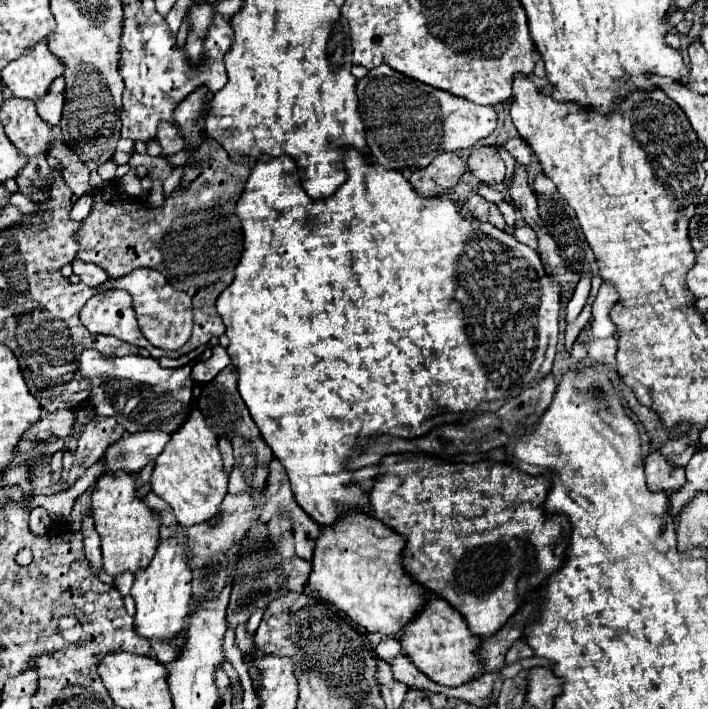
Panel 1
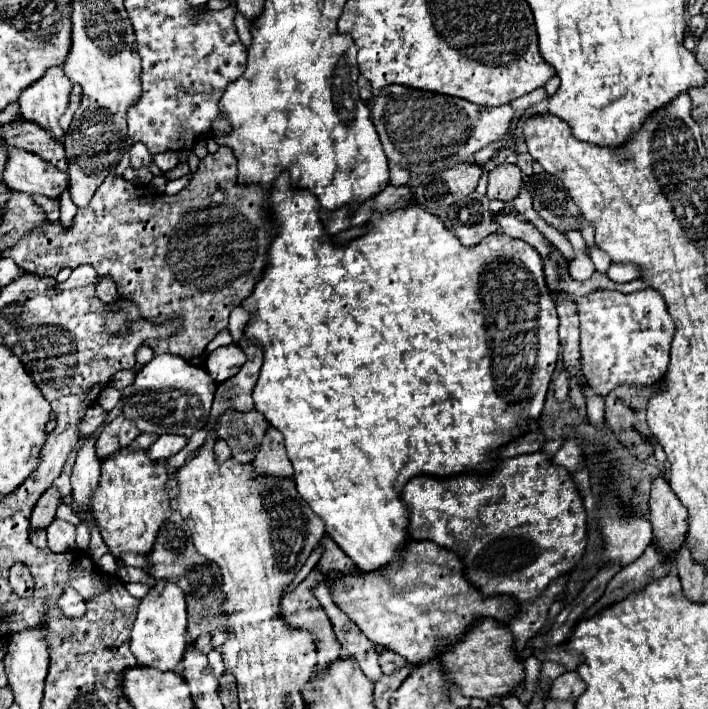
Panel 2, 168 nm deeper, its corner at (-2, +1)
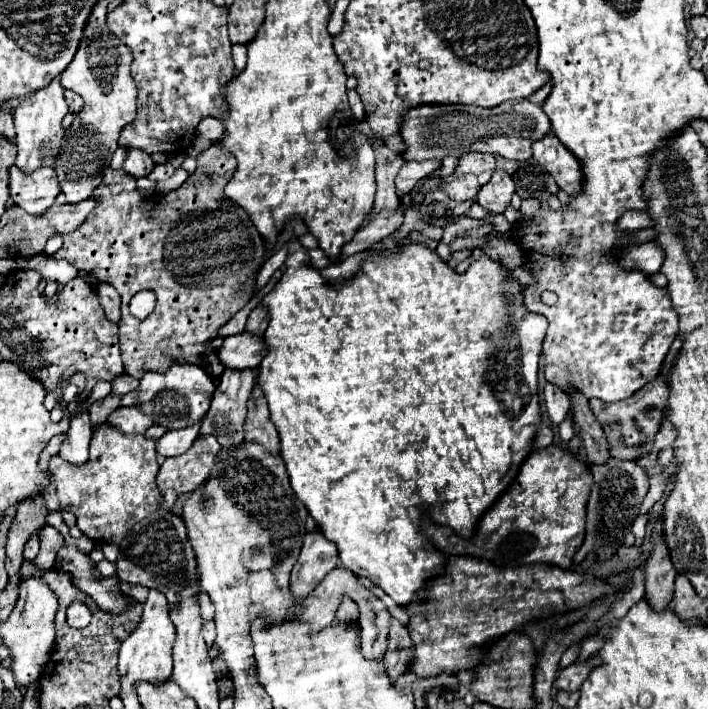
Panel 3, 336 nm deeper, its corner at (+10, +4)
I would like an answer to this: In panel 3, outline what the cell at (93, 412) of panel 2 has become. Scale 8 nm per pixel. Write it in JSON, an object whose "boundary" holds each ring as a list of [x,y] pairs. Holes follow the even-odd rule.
{"boundary":[[[110,393],[108,397],[104,397],[104,399],[100,399],[100,401],[94,401],[94,403],[90,405],[90,409],[88,409],[92,425],[104,423],[104,421],[108,419],[108,415],[120,407],[120,401],[122,401],[122,397],[120,397],[120,395],[114,395],[114,393]]]}

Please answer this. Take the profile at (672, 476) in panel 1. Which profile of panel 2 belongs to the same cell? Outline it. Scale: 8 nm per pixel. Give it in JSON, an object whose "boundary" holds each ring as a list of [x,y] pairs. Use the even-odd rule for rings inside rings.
{"boundary":[[[664,476],[654,478],[650,492],[650,522],[654,528],[654,542],[662,552],[678,552],[688,530],[688,510],[680,504],[680,498],[672,492]]]}

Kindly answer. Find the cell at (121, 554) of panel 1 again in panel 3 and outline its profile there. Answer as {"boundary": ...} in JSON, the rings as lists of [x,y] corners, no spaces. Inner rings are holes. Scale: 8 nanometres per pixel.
{"boundary":[[[102,423],[94,427],[92,445],[90,445],[90,457],[84,465],[68,465],[68,461],[60,459],[58,455],[52,457],[48,471],[54,477],[56,493],[60,499],[60,509],[70,511],[78,519],[78,529],[90,537],[96,543],[120,543],[134,523],[142,521],[150,513],[160,509],[160,491],[156,487],[156,473],[158,473],[158,461],[156,461],[156,441],[146,435],[124,435],[120,429]]]}

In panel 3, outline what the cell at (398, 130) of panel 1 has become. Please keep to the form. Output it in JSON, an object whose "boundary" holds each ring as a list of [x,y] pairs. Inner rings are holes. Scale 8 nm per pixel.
{"boundary":[[[528,99],[506,101],[492,109],[476,105],[422,105],[410,109],[402,125],[402,139],[408,145],[402,157],[406,161],[426,161],[480,151],[500,155],[504,159],[526,161],[532,157],[532,141],[540,141],[540,137],[546,137],[550,131],[548,115],[540,105],[534,105]]]}

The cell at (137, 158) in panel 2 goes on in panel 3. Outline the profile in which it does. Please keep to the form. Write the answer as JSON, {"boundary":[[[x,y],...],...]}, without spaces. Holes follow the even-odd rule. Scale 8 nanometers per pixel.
{"boundary":[[[128,149],[128,157],[126,157],[122,169],[128,175],[140,179],[140,177],[146,177],[154,169],[154,163],[152,163],[152,159],[150,159],[148,153],[144,153],[140,149]]]}

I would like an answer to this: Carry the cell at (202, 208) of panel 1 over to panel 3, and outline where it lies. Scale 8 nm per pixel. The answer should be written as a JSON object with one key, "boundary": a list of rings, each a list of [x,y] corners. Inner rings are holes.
{"boundary":[[[212,145],[198,157],[198,163],[198,171],[186,181],[188,187],[200,187],[192,189],[192,195],[200,191],[196,193],[198,203],[188,205],[182,199],[180,191],[186,189],[172,191],[160,197],[160,219],[154,219],[154,205],[150,205],[148,213],[148,203],[142,201],[136,179],[125,175],[120,182],[104,186],[109,188],[97,197],[96,209],[74,233],[64,237],[62,249],[54,255],[54,259],[66,259],[80,271],[94,273],[102,283],[110,283],[120,293],[122,363],[126,373],[136,379],[144,371],[164,371],[172,361],[200,367],[206,367],[210,361],[210,375],[220,377],[226,367],[218,357],[204,357],[210,355],[204,345],[216,339],[218,329],[252,299],[262,263],[284,245],[280,235],[274,249],[268,251],[248,213],[232,201],[226,203],[222,195],[226,181],[216,181],[218,171],[214,167],[228,167],[232,171],[226,173],[234,173],[236,159],[228,149]],[[210,155],[216,155],[212,165],[208,163]],[[127,186],[128,190],[124,190]],[[140,289],[152,289],[158,297],[154,313],[146,319],[136,319],[128,311],[132,295]]]}

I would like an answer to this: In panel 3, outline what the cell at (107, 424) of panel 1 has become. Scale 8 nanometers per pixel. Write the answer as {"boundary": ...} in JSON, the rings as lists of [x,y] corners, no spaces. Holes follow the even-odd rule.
{"boundary":[[[136,405],[132,407],[118,407],[110,417],[108,423],[122,429],[122,433],[144,433],[146,429],[150,429],[154,425],[154,417],[144,415]]]}

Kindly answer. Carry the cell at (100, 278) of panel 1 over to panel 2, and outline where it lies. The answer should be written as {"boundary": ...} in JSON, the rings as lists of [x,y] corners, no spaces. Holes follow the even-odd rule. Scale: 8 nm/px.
{"boundary":[[[98,278],[96,282],[96,296],[102,300],[102,302],[114,302],[118,300],[118,292],[116,292],[116,284],[112,278]]]}

